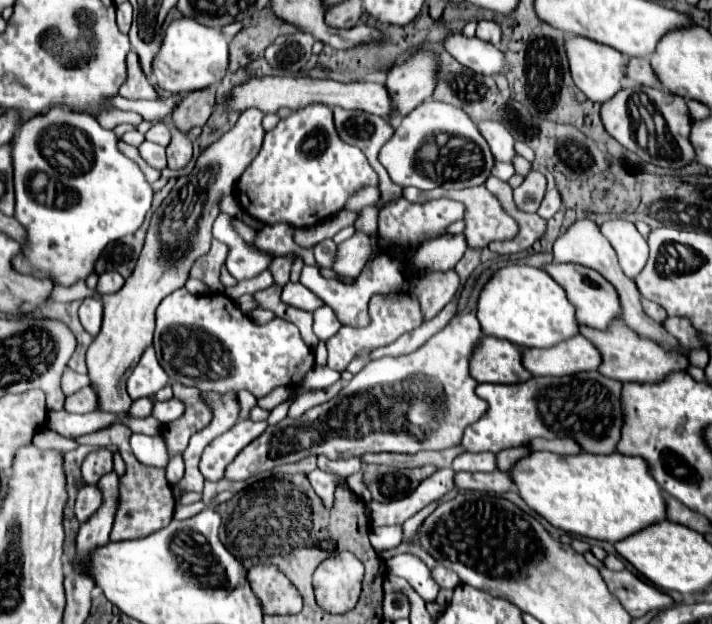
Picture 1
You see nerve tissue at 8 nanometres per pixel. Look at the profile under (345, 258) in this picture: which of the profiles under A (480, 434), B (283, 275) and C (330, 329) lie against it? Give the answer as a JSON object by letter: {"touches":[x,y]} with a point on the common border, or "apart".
{"A":"apart","B":"apart","C":"apart"}

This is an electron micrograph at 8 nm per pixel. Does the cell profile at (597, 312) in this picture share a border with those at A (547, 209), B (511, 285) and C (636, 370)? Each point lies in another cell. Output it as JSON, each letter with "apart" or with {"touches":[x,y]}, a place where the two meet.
{"A":"apart","B":{"touches":[565,293]},"C":{"touches":[598,327]}}

